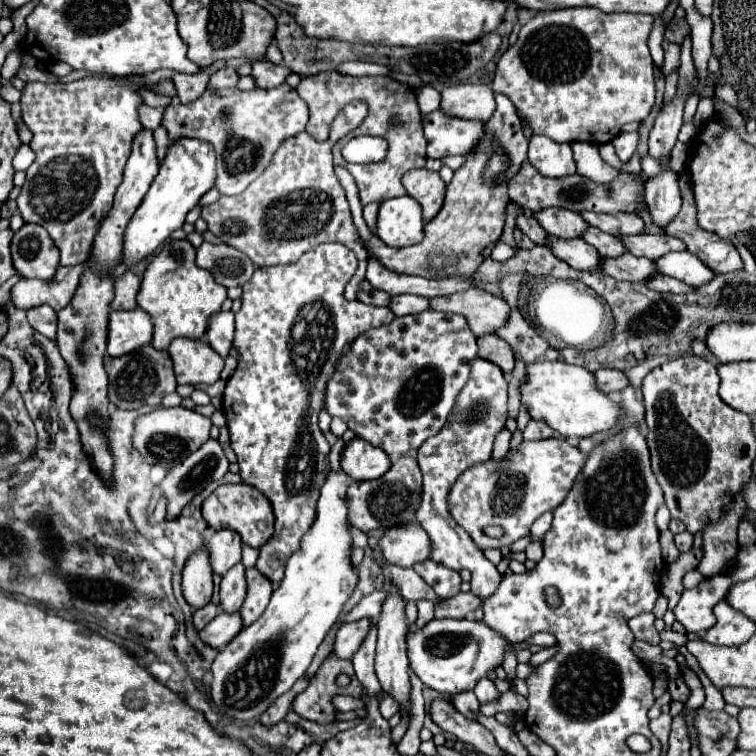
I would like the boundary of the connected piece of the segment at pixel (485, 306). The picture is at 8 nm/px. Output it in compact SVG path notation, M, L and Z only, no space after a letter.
M467 289L467 293L453 293L451 297L431 299L431 309L449 311L467 317L475 337L497 333L509 319L509 305L483 289Z

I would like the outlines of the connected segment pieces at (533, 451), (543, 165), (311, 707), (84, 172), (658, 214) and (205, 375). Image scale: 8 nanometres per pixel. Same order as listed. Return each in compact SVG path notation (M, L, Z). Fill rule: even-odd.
M549 437L539 441L521 441L519 449L509 451L501 461L489 459L461 473L449 491L449 513L481 551L509 547L517 539L529 535L529 529L539 515L555 511L565 501L585 461L587 455L583 455L579 447L571 445L567 439ZM489 525L501 525L505 529L505 537L487 537L483 529Z
M533 135L529 139L529 163L545 177L575 173L575 159L569 143L555 143L545 135Z
M329 653L329 657L321 663L319 671L311 677L309 687L299 693L293 701L293 711L301 715L303 719L327 725L337 719L337 709L333 705L333 697L337 695L349 695L355 699L361 699L363 685L355 677L351 659L339 659L335 653ZM339 673L347 673L351 677L349 687L337 687L335 677Z
M93 77L91 79L79 79L73 83L25 83L25 89L21 91L21 109L23 109L21 117L23 117L25 125L29 127L29 131L33 133L31 149L35 151L35 161L27 169L27 181L25 181L21 195L17 199L17 207L19 207L19 213L25 219L25 223L39 223L47 229L47 233L51 235L51 239L55 241L55 245L61 251L61 265L77 265L79 261L87 261L87 257L93 251L95 235L97 235L103 219L109 215L115 191L121 185L123 169L125 169L125 163L127 163L129 153L131 153L131 141L133 141L135 133L141 129L141 123L137 117L139 103L141 103L141 97L137 93L137 85L133 85L129 81L111 81L111 79L93 79Z
M665 169L659 175L651 177L645 185L645 201L653 221L663 229L681 209L677 173Z
M175 339L169 345L177 383L213 385L223 371L223 357L217 355L207 341L201 339Z

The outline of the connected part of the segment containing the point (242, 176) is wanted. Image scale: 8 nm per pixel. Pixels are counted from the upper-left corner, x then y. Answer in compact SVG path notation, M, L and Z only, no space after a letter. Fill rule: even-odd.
M287 83L273 89L241 91L237 87L209 91L191 101L169 105L161 125L167 127L169 137L195 137L207 141L217 153L217 181L215 187L223 195L239 195L247 189L259 173L269 165L279 141L305 129L309 111L305 101Z

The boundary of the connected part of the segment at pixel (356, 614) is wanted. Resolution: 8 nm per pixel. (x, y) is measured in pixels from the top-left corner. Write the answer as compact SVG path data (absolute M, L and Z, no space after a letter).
M382 589L374 591L367 597L364 597L350 612L345 615L344 623L348 623L363 617L368 617L373 621L377 621L381 613L383 601L388 593Z

